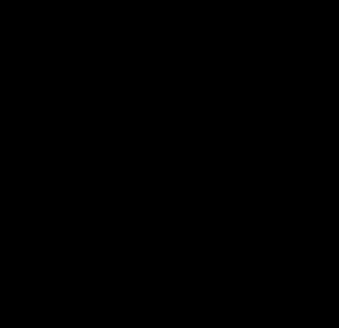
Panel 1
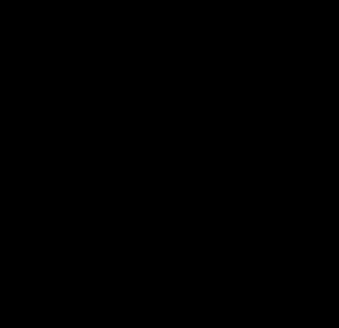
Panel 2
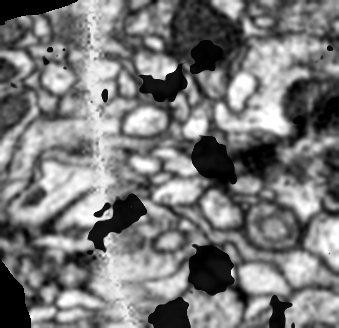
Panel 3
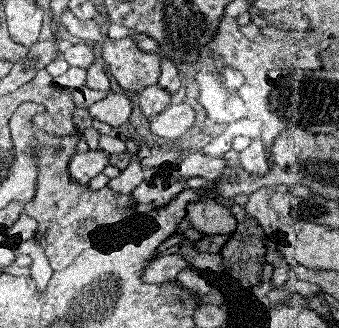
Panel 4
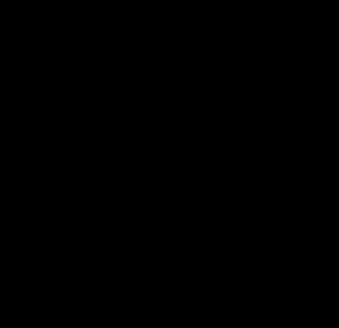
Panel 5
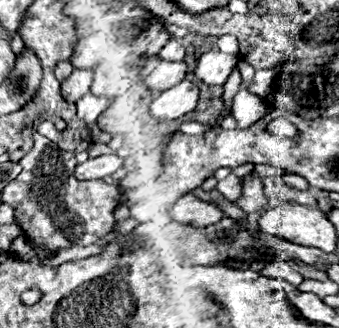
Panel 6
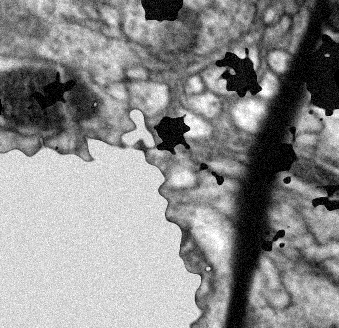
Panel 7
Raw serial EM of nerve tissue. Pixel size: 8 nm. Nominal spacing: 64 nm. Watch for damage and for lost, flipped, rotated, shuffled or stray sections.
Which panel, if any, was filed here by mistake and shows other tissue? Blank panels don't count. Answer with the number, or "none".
none

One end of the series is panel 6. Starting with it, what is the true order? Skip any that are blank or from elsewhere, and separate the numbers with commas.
6, 7, 4, 3

